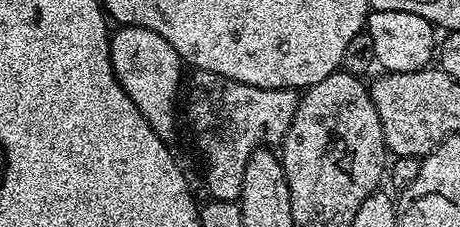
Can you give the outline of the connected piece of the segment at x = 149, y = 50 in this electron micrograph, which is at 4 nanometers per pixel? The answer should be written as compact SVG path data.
M120 26L110 34L110 61L120 87L134 100L138 112L146 116L150 128L161 136L168 133L178 122L178 95L182 90L182 63L178 52L158 36L158 32L150 32L150 28L141 26Z

